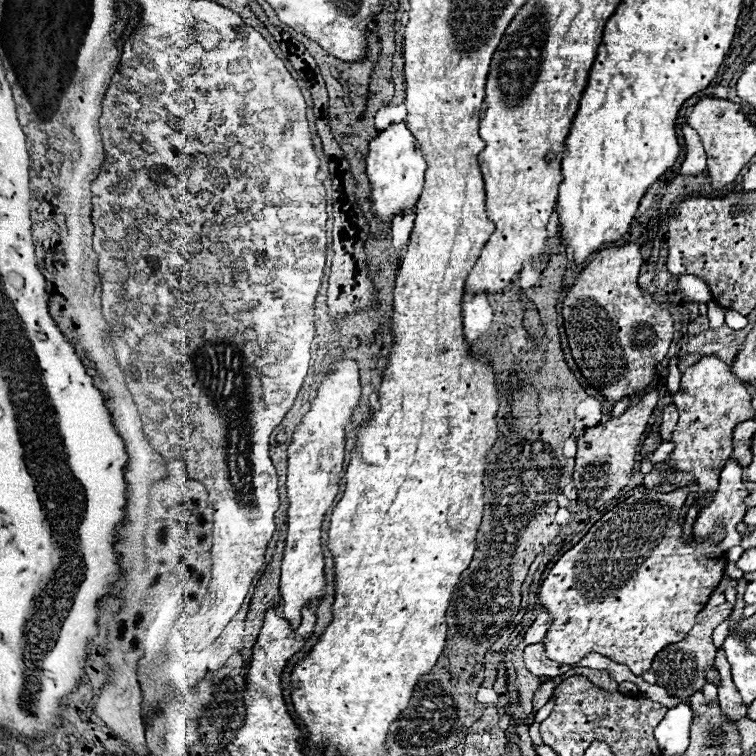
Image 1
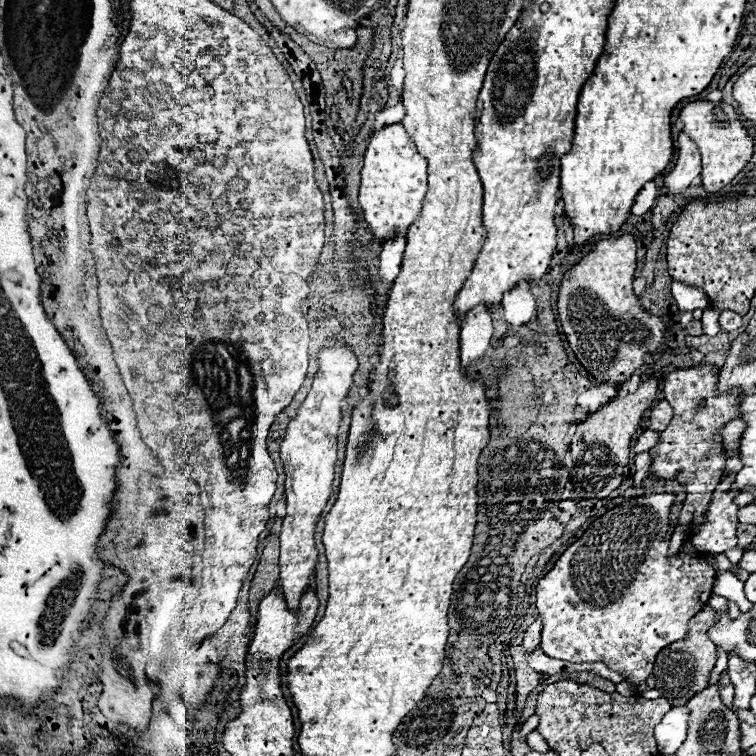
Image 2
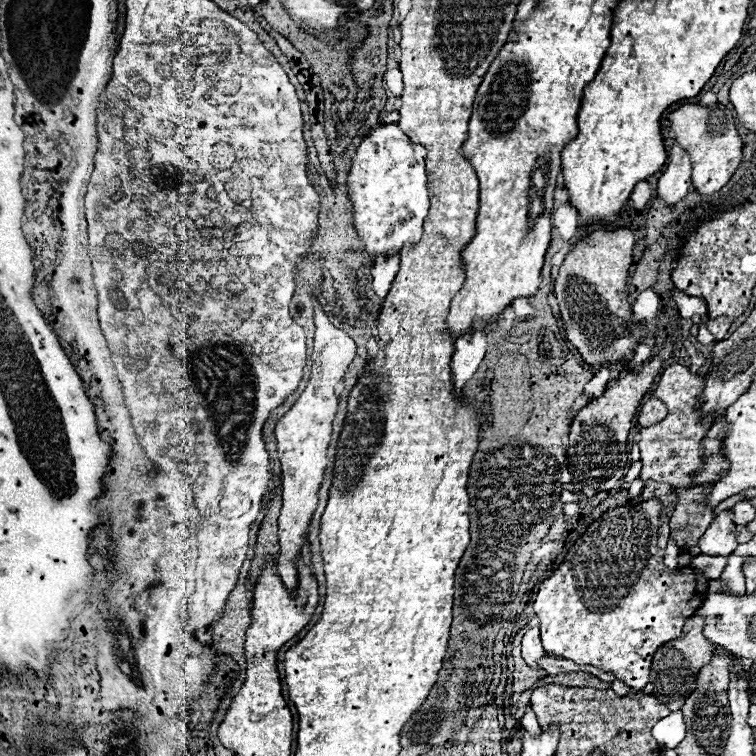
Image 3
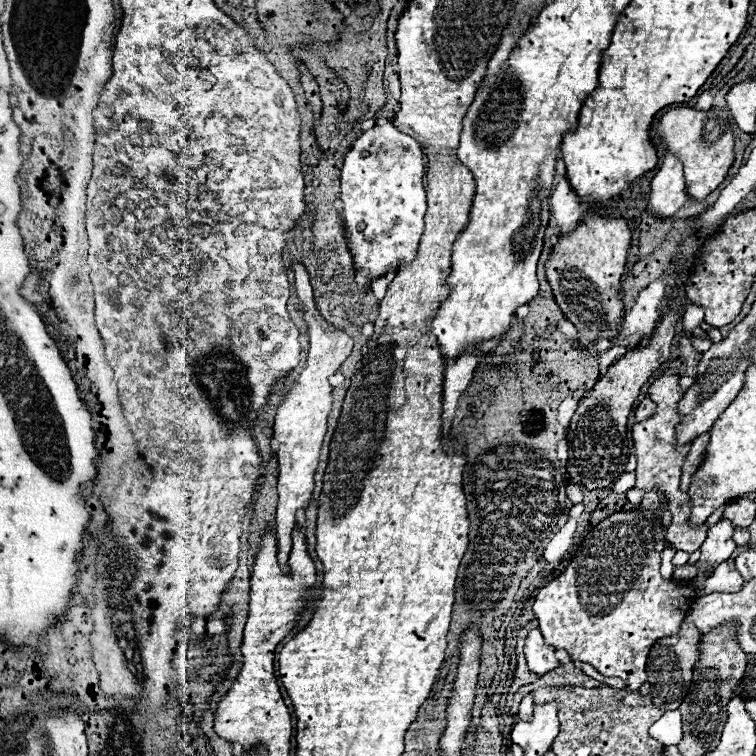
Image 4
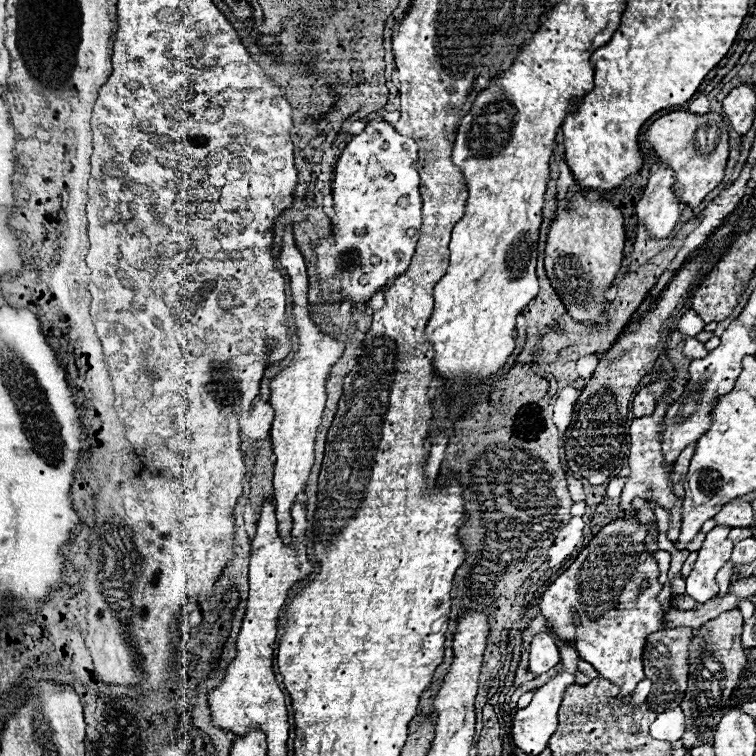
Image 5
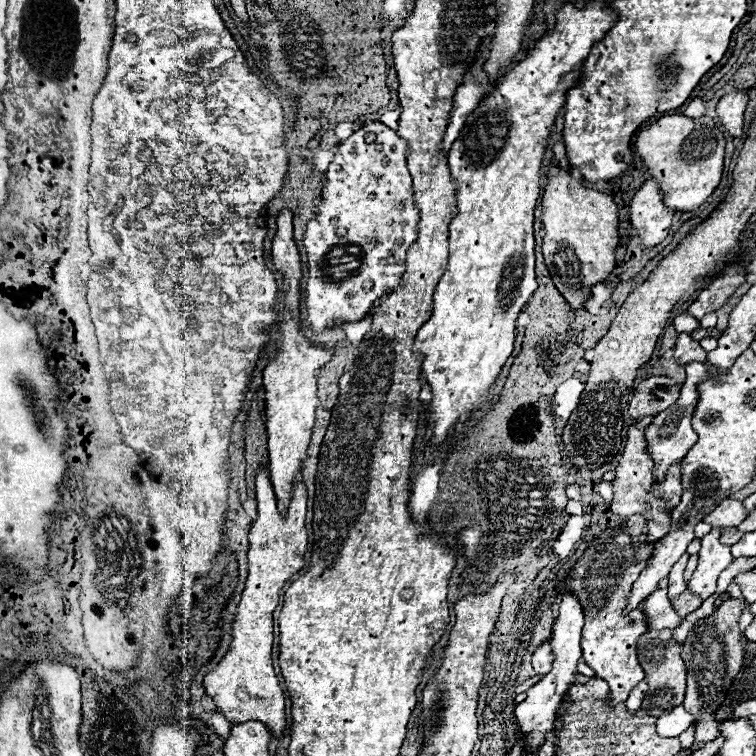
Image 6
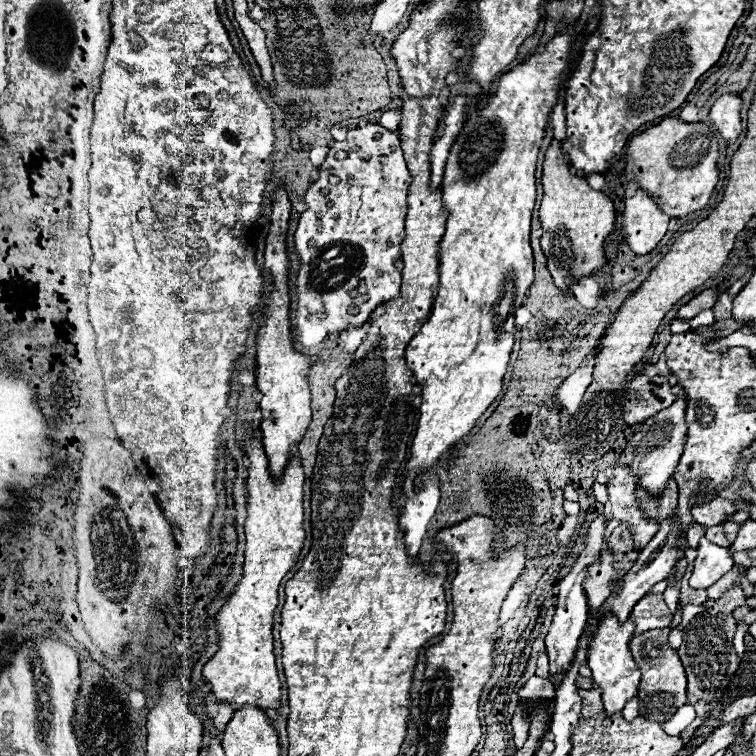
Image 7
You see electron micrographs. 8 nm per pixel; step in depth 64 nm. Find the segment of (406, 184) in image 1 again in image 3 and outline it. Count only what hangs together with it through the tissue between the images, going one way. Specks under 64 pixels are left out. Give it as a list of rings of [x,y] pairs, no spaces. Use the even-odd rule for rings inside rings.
[[[382,124],[372,130],[352,156],[350,172],[346,174],[352,224],[364,244],[364,254],[368,254],[372,262],[380,256],[400,254],[422,236],[422,224],[428,214],[424,156],[426,150],[412,142],[396,124]]]

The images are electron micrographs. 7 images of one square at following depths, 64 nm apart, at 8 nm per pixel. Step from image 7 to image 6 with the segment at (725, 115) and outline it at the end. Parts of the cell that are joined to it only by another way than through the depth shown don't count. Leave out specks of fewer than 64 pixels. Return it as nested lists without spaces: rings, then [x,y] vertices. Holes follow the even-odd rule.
[[[728,92],[716,104],[716,116],[726,128],[728,136],[742,136],[744,130],[744,110],[746,110],[748,94],[746,92]]]

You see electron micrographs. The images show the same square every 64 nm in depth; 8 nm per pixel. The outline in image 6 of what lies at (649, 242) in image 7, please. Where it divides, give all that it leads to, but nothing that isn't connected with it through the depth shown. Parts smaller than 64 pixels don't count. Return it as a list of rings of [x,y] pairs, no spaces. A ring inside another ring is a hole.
[[[646,180],[642,188],[630,200],[630,224],[632,232],[640,238],[644,248],[660,244],[672,226],[674,212],[662,202],[662,192],[654,180]]]

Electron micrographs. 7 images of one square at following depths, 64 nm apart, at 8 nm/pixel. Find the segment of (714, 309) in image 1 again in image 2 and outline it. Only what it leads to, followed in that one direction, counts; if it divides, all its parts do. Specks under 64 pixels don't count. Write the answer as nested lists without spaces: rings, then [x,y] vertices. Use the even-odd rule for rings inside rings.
[[[706,308],[700,322],[702,322],[702,330],[708,338],[714,338],[718,334],[718,312],[716,310]]]

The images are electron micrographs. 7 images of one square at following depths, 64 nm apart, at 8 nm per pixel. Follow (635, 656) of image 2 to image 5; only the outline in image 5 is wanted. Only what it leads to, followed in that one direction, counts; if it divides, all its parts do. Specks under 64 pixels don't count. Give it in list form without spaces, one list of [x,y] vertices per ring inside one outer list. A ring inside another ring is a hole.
[[[634,518],[630,520],[614,520],[610,524],[606,524],[590,542],[588,546],[578,554],[578,558],[570,564],[570,568],[566,572],[562,572],[550,586],[548,590],[542,594],[540,598],[540,612],[546,616],[546,624],[550,628],[552,634],[556,634],[558,638],[576,640],[576,648],[578,654],[584,662],[592,664],[596,668],[596,672],[610,680],[612,684],[616,684],[620,688],[620,696],[630,696],[636,688],[636,684],[640,680],[644,680],[644,670],[642,670],[642,648],[646,642],[646,636],[650,632],[656,630],[664,630],[662,626],[662,608],[656,602],[658,592],[662,590],[662,586],[658,584],[658,562],[654,560],[654,556],[650,552],[646,552],[646,538],[648,528],[646,526],[638,526],[638,522]],[[648,578],[650,584],[646,588],[646,592],[638,592],[638,584]],[[572,612],[578,612],[580,616],[580,626],[574,628],[570,618]]]

